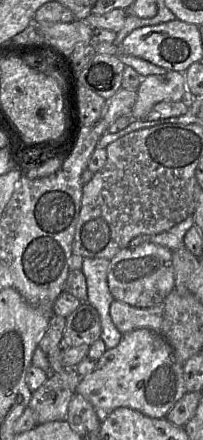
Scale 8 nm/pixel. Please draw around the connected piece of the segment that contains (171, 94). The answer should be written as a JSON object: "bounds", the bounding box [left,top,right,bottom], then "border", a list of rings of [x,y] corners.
{"bounds":[131,71,187,121],"border":[[[167,71],[141,79],[137,98],[131,111],[134,120],[144,121],[151,109],[159,102],[176,102],[187,96],[184,72]]]}

